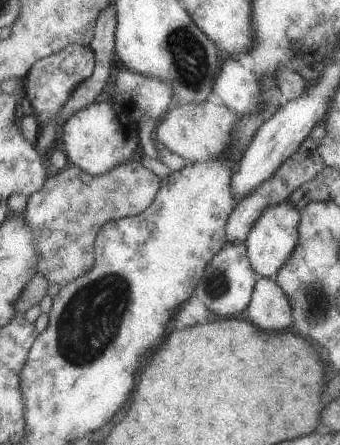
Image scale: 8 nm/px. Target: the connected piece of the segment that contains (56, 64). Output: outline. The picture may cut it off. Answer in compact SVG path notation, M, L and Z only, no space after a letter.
M70 44L61 52L44 58L36 64L24 80L24 92L35 112L39 124L36 148L47 158L47 154L56 146L58 132L58 116L62 108L68 104L72 94L95 72L97 57L89 46Z

